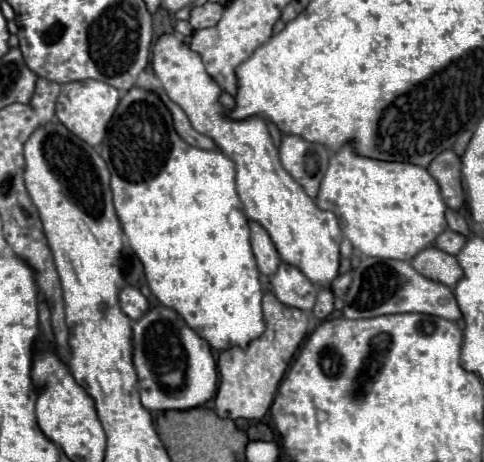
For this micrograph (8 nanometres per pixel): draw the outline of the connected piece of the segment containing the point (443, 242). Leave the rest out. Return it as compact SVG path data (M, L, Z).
M444 230L438 238L436 238L436 246L440 248L440 250L444 250L444 252L448 252L448 254L458 254L460 250L462 250L462 246L466 244L466 236L462 236L462 234L458 234L458 232L454 232L454 230Z

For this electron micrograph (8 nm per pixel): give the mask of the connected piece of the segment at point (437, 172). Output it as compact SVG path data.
M454 150L440 152L428 166L430 176L438 182L446 206L460 210L464 204L464 188L460 176L460 156Z

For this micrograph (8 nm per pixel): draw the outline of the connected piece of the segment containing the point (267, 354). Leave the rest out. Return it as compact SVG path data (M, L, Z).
M264 292L262 298L264 306L264 322L266 322L266 330L260 338L252 340L246 348L238 348L232 346L228 350L222 350L218 356L218 374L220 374L220 384L216 390L216 398L214 398L214 406L220 418L262 418L270 404L272 398L278 390L278 384L294 356L294 352L298 350L300 342L306 336L306 328L308 328L308 318L302 310L298 308L290 308L282 302L278 302L278 298L272 292Z

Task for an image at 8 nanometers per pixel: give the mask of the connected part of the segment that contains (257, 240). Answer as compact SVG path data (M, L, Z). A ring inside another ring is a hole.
M250 220L250 242L252 242L252 252L256 256L256 264L258 264L258 270L266 276L272 276L280 264L280 256L268 236L268 232L254 220Z

